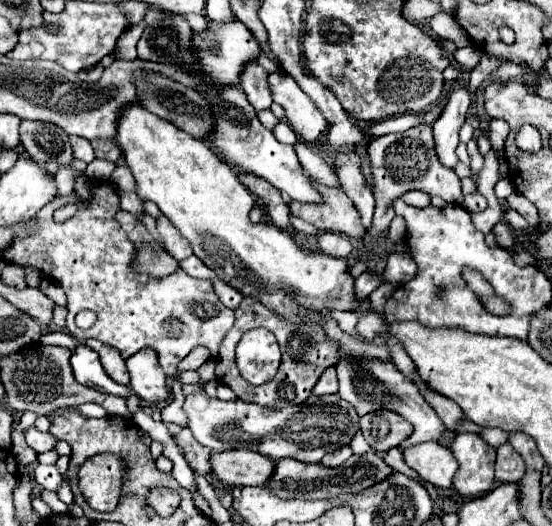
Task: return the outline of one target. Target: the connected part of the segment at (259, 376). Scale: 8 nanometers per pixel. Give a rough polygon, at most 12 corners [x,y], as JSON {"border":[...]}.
{"border":[[273,332],[243,334],[236,364],[251,386],[273,380],[281,351]]}

